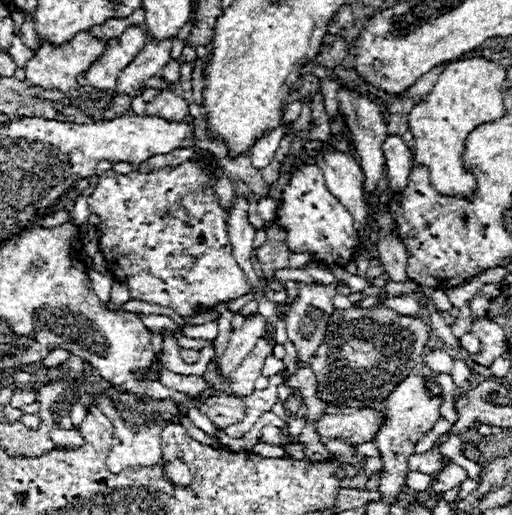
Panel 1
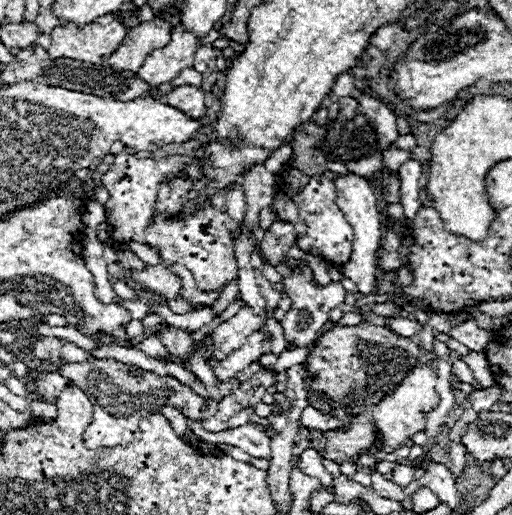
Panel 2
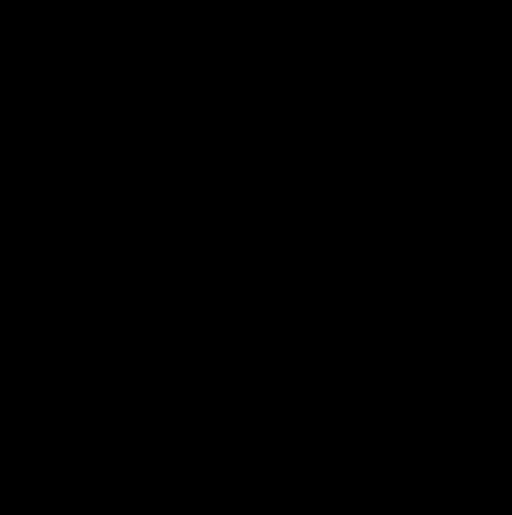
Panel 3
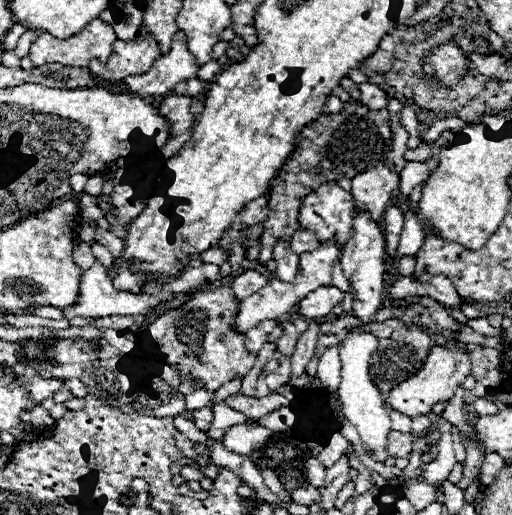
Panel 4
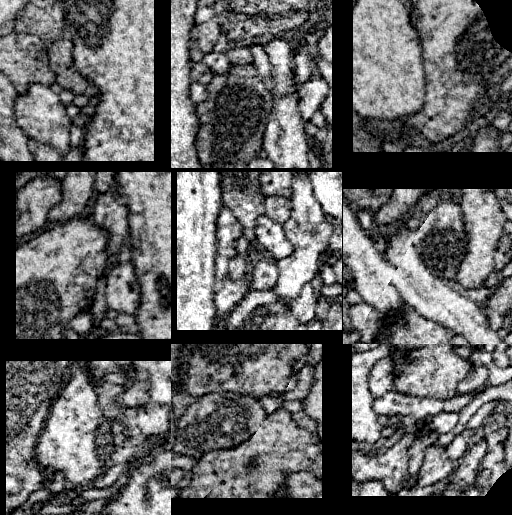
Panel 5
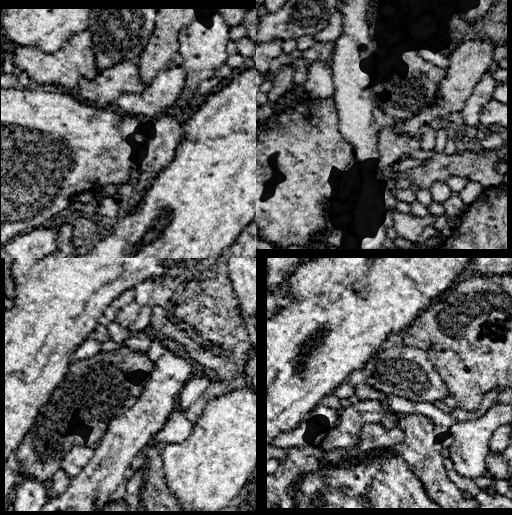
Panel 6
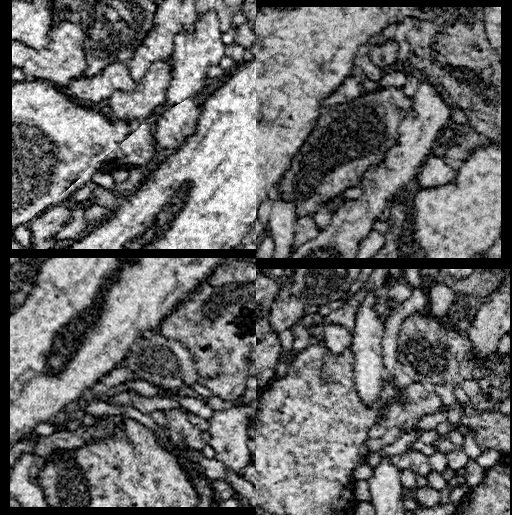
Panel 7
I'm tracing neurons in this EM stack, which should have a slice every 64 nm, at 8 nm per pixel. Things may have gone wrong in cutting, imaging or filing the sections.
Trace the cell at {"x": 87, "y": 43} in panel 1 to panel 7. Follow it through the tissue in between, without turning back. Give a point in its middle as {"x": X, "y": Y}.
{"x": 62, "y": 62}

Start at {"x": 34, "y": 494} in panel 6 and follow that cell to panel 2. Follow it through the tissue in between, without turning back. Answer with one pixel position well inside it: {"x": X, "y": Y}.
{"x": 310, "y": 310}

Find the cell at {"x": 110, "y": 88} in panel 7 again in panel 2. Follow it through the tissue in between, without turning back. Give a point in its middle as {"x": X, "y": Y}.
{"x": 130, "y": 56}

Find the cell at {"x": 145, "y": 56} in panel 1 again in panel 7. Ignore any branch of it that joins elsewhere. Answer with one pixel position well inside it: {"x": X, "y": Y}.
{"x": 124, "y": 107}

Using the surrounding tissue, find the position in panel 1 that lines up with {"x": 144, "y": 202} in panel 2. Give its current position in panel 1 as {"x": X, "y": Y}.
{"x": 137, "y": 219}

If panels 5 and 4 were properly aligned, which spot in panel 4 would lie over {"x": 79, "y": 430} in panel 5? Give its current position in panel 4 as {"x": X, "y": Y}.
{"x": 30, "y": 257}

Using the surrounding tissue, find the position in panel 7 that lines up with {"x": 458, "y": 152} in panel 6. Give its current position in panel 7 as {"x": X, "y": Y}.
{"x": 475, "y": 419}

